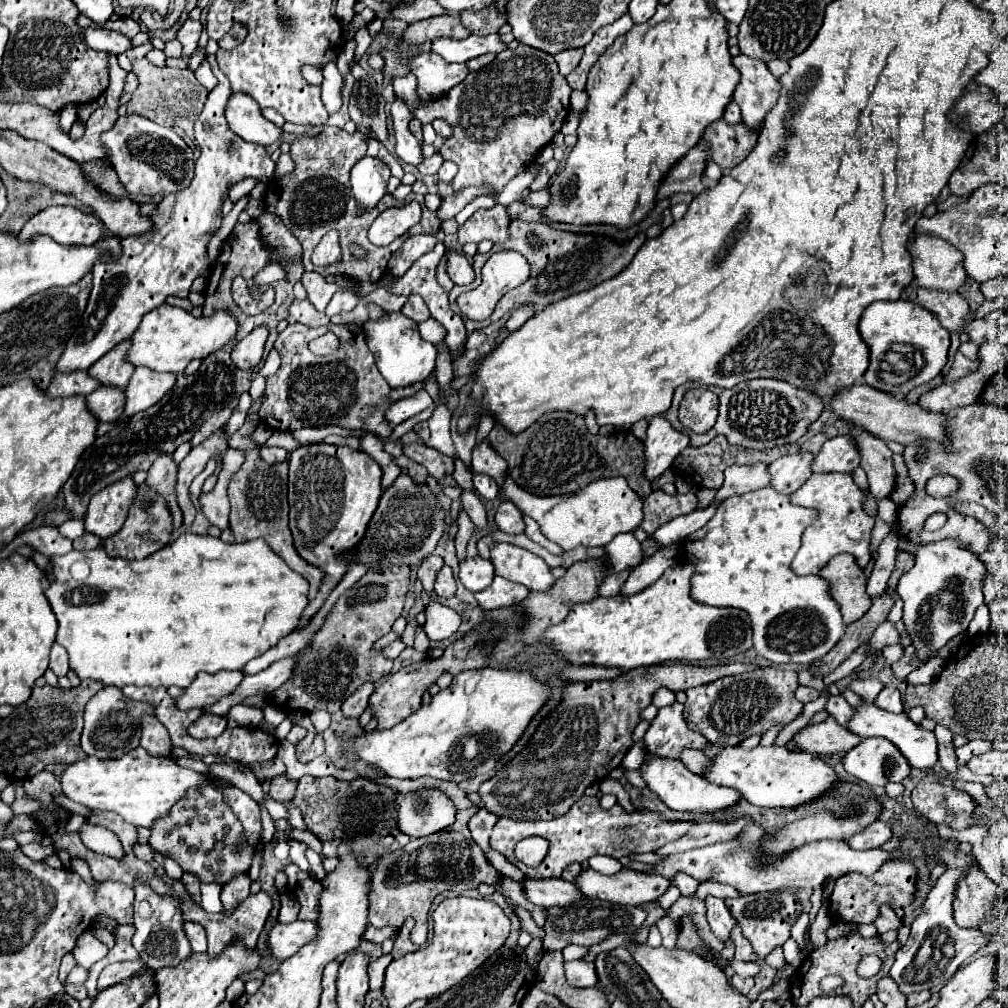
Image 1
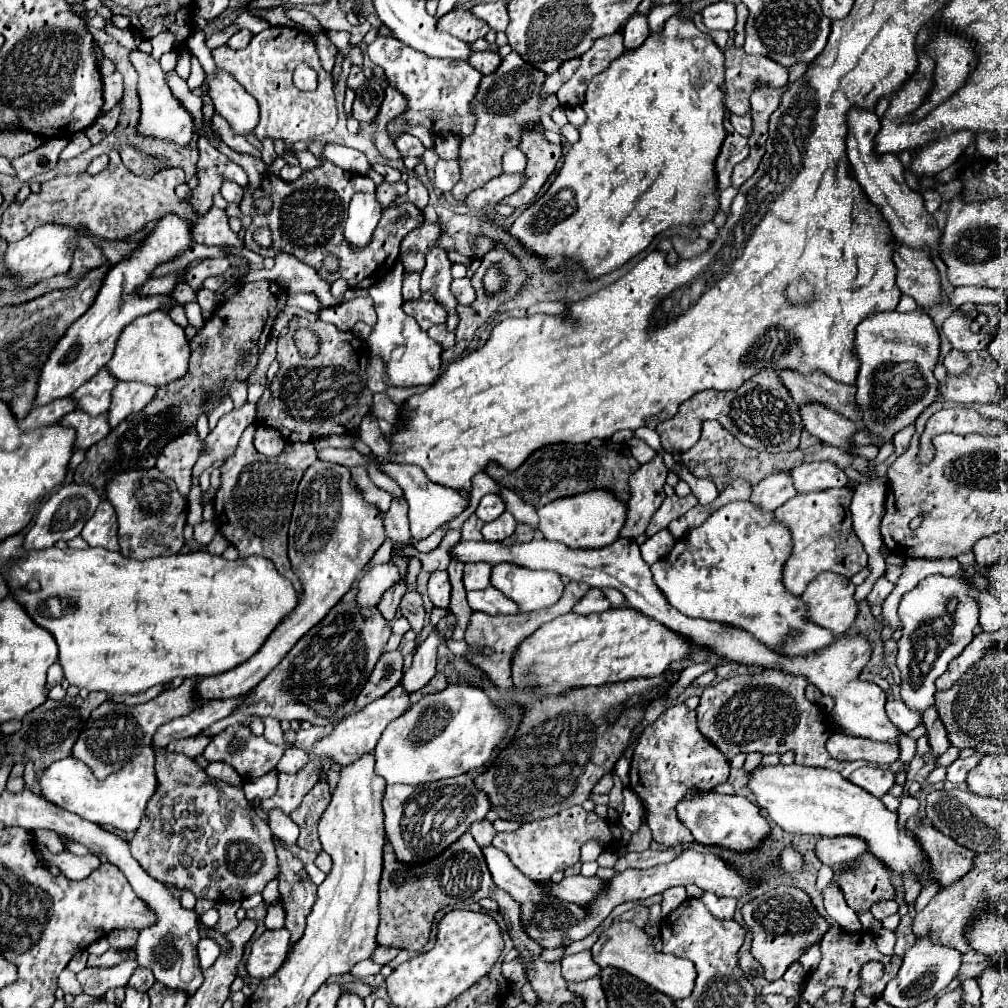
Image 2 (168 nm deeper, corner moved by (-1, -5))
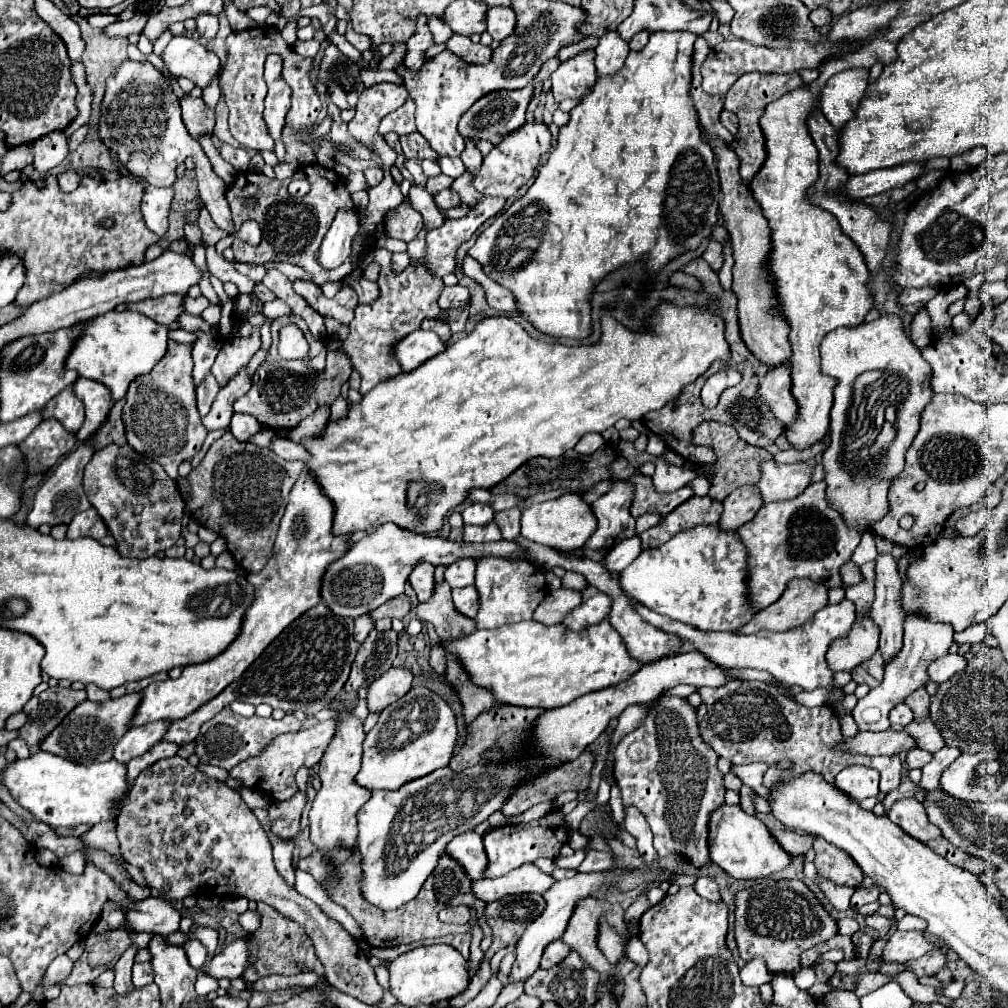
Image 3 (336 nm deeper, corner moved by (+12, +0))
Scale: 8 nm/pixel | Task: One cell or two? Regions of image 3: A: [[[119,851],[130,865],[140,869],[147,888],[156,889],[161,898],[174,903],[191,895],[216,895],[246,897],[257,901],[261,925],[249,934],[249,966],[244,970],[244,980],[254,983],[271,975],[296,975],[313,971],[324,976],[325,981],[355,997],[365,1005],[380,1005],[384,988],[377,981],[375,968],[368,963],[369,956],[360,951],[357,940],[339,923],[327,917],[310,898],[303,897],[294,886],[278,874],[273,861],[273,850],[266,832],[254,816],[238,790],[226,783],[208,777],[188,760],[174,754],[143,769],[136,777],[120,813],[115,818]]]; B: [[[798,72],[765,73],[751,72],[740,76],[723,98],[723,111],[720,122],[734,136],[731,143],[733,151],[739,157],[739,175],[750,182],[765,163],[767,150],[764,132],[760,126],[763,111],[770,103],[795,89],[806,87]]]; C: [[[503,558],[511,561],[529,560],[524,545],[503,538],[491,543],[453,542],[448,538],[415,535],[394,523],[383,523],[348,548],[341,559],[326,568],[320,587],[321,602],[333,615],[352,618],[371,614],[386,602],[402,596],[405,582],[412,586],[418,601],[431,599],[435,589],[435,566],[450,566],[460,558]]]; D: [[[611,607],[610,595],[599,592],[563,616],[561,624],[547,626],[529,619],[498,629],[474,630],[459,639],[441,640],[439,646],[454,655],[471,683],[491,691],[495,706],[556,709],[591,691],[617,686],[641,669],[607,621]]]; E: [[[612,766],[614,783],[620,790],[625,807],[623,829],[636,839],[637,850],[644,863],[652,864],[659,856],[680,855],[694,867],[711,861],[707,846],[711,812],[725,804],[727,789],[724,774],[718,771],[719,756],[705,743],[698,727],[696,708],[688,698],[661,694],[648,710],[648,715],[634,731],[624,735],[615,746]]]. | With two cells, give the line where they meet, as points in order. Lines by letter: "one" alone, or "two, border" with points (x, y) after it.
A: two, border (258, 902), (266, 902), (303, 928), (313, 946), (316, 958), (322, 965), (323, 975)
B: two, border (723, 110), (730, 110), (737, 119), (738, 127), (735, 136)
C: two, border (434, 566), (430, 562), (420, 562), (409, 573), (407, 581)
D: two, border (606, 621), (602, 620), (576, 631), (560, 624)
E: two, border (625, 808), (632, 805), (645, 819), (652, 834), (652, 846), (659, 855)

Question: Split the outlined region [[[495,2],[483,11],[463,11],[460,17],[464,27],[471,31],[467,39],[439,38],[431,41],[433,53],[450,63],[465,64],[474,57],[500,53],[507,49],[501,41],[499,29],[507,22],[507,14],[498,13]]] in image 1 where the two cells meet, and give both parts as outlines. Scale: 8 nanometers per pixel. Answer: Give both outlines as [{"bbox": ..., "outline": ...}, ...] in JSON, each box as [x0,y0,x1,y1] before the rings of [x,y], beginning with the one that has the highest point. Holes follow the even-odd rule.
[{"bbox":[460,2,507,35],"outline":[[[495,2],[486,7],[483,11],[463,11],[460,17],[464,27],[471,31],[471,34],[488,35],[499,33],[499,29],[507,22],[507,14],[498,13]]]},{"bbox":[431,33,507,64],"outline":[[[499,33],[488,35],[470,34],[467,39],[439,38],[431,41],[433,53],[450,63],[465,64],[474,57],[488,53],[500,53],[507,49]]]}]

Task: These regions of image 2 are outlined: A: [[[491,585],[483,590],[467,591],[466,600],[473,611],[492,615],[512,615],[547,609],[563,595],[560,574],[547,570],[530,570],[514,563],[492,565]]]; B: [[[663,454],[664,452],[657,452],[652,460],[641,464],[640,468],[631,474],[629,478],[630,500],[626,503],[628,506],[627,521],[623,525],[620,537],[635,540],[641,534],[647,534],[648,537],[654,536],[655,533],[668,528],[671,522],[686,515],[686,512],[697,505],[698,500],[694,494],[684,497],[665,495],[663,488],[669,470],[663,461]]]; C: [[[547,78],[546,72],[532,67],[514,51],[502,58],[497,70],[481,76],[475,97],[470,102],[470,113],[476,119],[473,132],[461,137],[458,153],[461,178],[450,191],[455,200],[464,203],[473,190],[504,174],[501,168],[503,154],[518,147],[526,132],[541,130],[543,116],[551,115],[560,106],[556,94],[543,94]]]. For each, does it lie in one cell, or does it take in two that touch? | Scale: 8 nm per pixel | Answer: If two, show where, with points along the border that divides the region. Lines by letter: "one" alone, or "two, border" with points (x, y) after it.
A: two, border (491, 585), (512, 599), (518, 605), (519, 612)
B: two, border (666, 497), (652, 514), (644, 533)
C: one

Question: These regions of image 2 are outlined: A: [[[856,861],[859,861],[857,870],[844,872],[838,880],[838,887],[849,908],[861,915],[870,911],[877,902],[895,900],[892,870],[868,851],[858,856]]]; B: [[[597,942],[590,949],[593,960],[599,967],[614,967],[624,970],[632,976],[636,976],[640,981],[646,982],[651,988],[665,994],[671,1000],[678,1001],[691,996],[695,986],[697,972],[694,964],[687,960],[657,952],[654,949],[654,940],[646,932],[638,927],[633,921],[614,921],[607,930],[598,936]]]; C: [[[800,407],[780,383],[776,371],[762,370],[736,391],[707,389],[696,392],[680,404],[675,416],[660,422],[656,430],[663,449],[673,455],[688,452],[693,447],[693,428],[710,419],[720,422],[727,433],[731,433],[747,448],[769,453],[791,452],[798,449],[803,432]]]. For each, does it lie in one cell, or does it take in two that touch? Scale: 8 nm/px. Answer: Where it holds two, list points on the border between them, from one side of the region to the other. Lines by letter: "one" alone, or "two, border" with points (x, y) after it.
A: one
B: one
C: one

